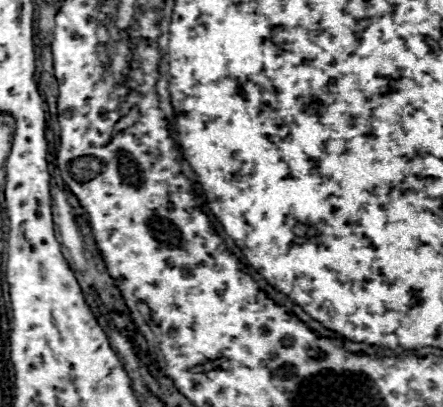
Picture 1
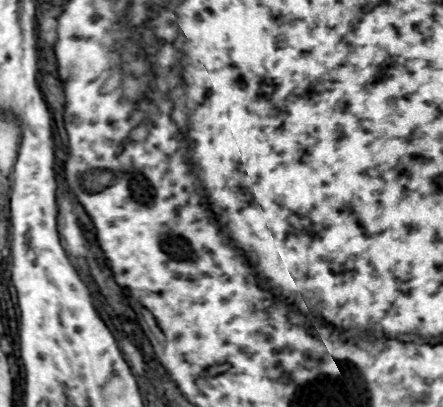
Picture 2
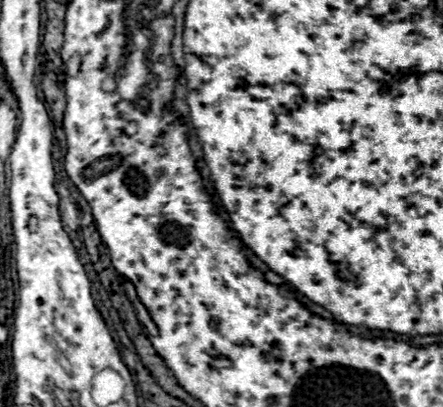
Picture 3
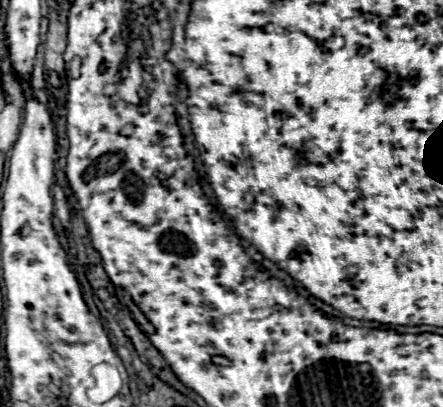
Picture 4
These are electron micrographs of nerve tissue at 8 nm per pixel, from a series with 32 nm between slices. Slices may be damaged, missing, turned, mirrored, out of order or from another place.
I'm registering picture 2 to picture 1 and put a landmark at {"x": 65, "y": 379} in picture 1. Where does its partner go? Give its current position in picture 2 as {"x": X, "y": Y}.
{"x": 75, "y": 377}

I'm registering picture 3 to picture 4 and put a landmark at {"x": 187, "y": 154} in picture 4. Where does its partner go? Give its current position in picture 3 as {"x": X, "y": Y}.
{"x": 194, "y": 154}

